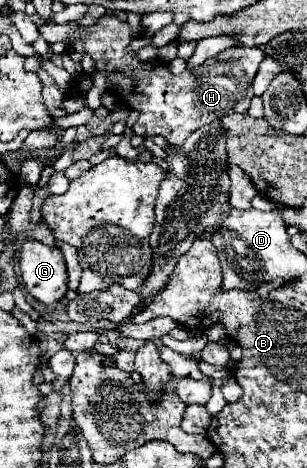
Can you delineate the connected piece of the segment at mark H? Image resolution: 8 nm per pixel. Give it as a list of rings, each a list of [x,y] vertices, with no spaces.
[[[103,16],[95,26],[87,28],[91,34],[85,38],[85,52],[95,60],[95,70],[81,72],[69,92],[61,100],[61,108],[67,114],[79,112],[87,106],[87,92],[93,88],[93,78],[97,72],[107,72],[107,90],[117,94],[123,104],[129,104],[131,110],[137,110],[141,116],[133,126],[133,132],[139,136],[163,136],[173,146],[183,146],[185,138],[193,134],[197,128],[221,120],[227,114],[243,114],[249,110],[249,102],[253,98],[253,78],[259,70],[259,64],[265,58],[261,48],[235,46],[231,50],[223,50],[215,58],[209,58],[201,70],[185,70],[181,74],[173,74],[167,62],[141,62],[135,52],[129,50],[133,36],[133,28],[117,18]]]

